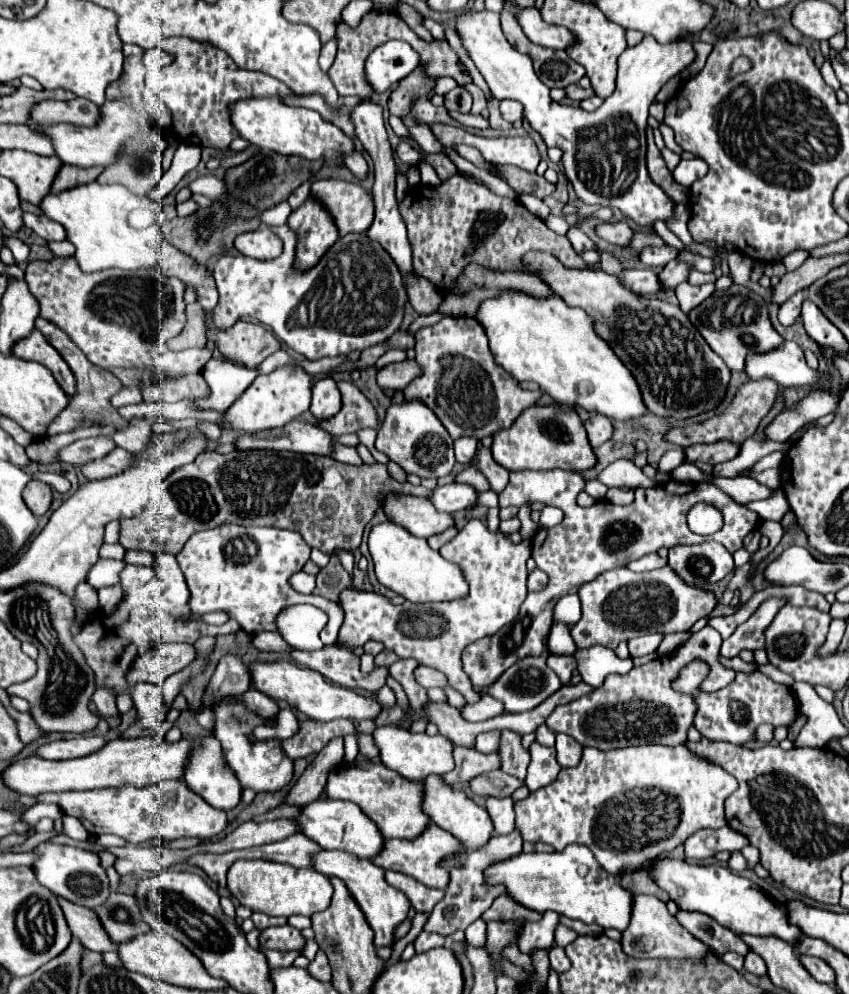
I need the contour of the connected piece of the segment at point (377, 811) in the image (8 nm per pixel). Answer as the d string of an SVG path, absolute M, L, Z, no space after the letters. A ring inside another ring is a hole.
M356 759L352 765L336 767L326 783L326 793L330 799L342 799L356 803L362 813L366 813L382 831L386 839L406 839L412 841L420 837L428 825L430 817L424 813L424 783L422 781L404 781L398 773L384 769L380 763Z

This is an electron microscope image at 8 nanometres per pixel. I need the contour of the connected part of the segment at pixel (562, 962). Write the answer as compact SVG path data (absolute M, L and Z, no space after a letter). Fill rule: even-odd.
M552 947L550 949L550 967L556 971L556 973L564 973L564 971L568 971L570 967L572 967L572 963L570 963L570 959L566 957L566 953L564 953L564 949L562 947Z

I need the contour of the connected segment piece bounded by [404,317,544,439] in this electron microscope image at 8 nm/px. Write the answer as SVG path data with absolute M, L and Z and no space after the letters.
M444 317L432 327L418 329L414 337L414 359L422 375L404 389L404 397L422 399L454 439L464 435L482 439L508 429L524 409L538 405L544 395L542 391L522 391L518 387L516 379L494 361L488 335L472 317Z

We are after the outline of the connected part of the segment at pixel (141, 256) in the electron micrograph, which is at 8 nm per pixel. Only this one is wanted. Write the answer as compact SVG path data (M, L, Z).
M88 183L66 193L46 195L40 203L46 217L58 221L66 229L66 237L76 247L76 261L80 269L92 273L102 269L158 269L164 277L178 277L184 287L196 291L196 303L202 305L206 313L214 309L218 301L218 291L214 285L212 269L200 265L190 255L178 251L166 243L160 223L164 217L162 207L150 197L138 197L124 189L124 185L100 185Z

